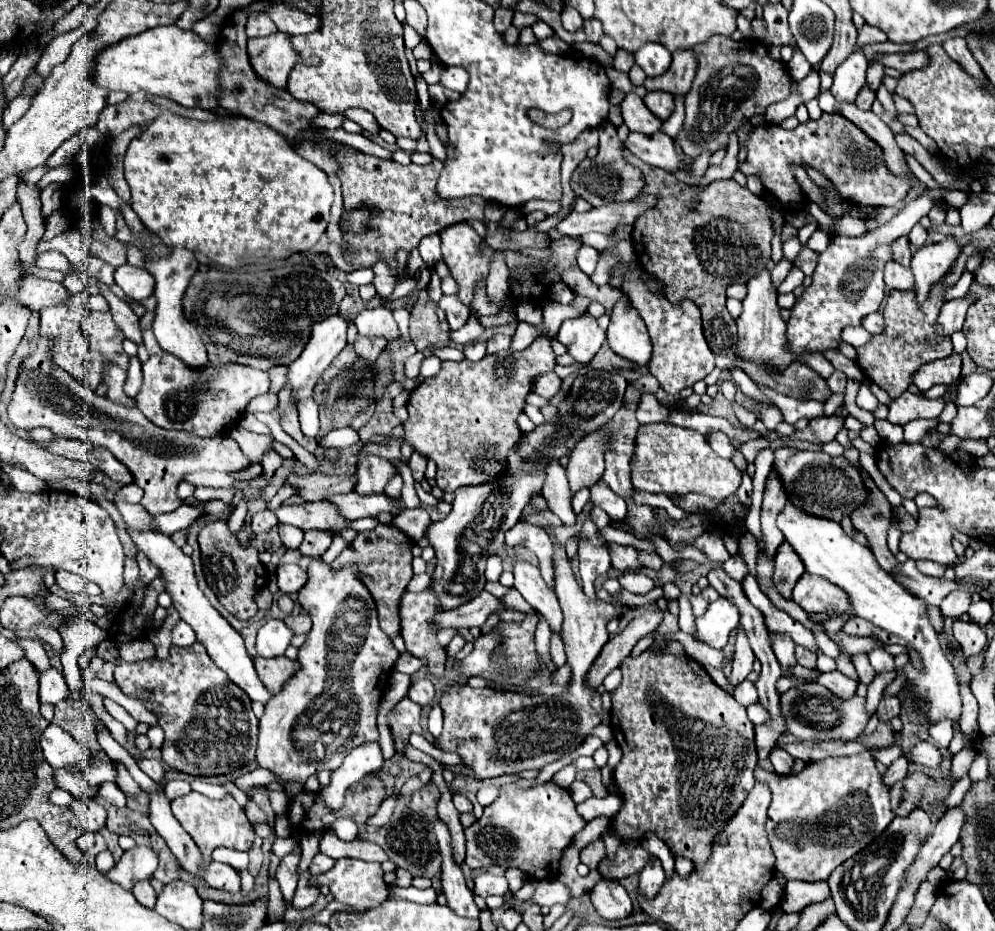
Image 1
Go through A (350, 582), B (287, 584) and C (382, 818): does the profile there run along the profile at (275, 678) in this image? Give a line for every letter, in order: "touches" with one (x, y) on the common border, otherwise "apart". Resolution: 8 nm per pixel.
A: touches (287, 679)
B: apart
C: apart

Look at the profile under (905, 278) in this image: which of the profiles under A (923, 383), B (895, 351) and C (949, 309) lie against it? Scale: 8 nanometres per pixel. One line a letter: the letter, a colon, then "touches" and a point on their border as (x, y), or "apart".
A: apart
B: touches (901, 289)
C: apart

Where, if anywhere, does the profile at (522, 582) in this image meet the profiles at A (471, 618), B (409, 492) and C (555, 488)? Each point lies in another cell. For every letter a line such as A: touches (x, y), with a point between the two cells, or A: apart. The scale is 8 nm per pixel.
A: apart
B: apart
C: apart

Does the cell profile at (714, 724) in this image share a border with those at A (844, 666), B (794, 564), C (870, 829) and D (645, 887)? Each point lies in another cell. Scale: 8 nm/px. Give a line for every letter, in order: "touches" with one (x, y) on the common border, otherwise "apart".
A: apart
B: apart
C: touches (753, 775)
D: touches (645, 865)

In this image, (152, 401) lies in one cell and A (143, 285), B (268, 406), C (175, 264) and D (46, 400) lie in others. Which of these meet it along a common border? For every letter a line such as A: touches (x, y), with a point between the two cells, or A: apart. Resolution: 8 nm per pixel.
A: apart
B: touches (253, 398)
C: touches (183, 362)
D: touches (176, 430)

